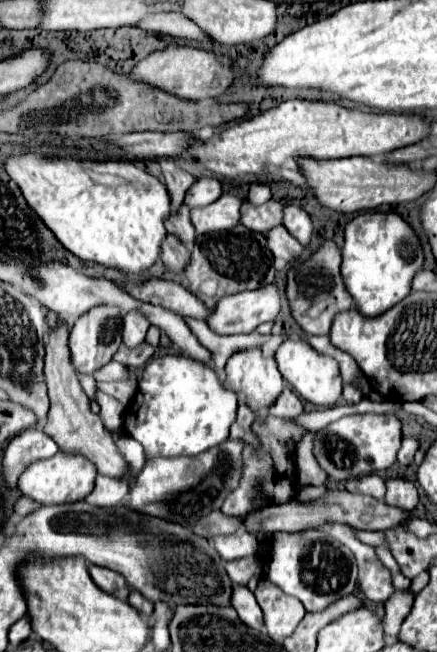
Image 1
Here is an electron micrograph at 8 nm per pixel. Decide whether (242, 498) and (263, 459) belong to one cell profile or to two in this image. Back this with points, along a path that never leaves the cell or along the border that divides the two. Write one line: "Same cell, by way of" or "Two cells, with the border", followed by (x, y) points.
Same cell, by way of (250, 476)

